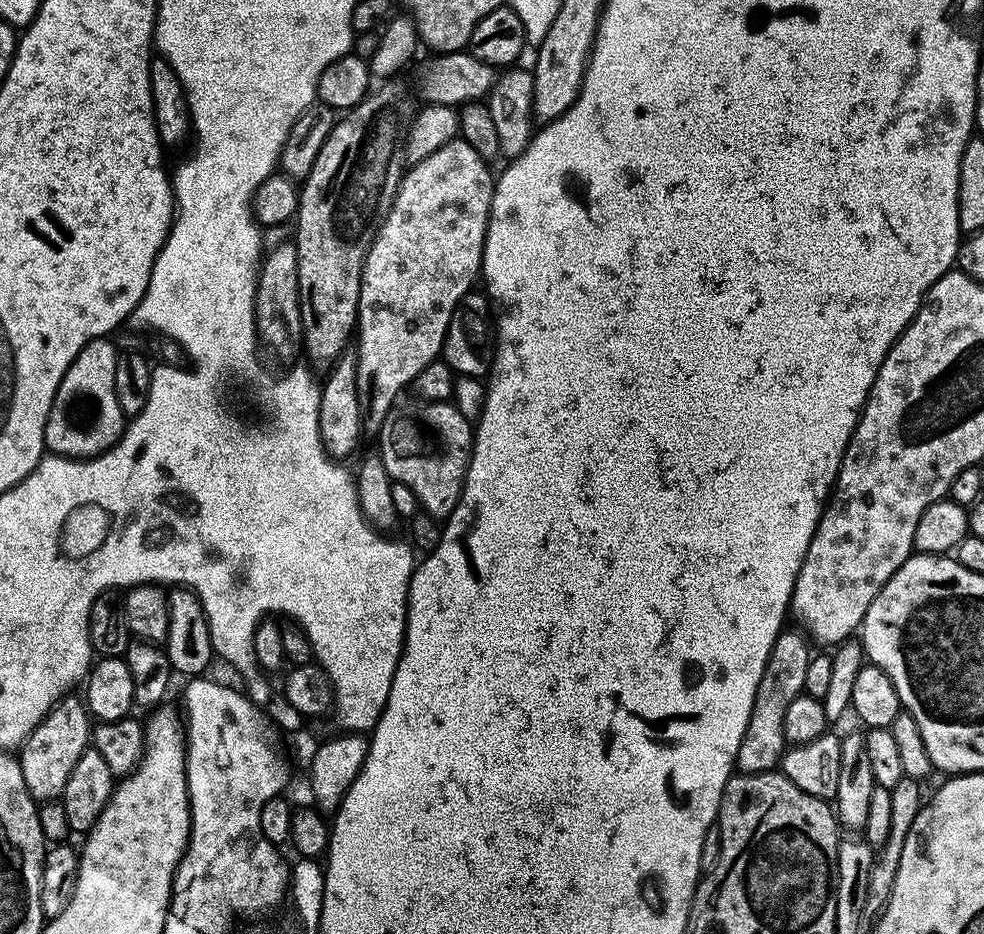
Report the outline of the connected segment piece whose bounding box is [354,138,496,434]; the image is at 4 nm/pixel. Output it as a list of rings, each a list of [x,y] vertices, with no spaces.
[[[462,138],[455,139],[451,144],[444,146],[424,161],[417,163],[412,168],[414,169],[413,172],[411,169],[401,182],[394,206],[390,210],[390,214],[384,219],[384,225],[381,226],[380,233],[376,235],[376,240],[372,243],[368,260],[364,264],[364,277],[362,278],[362,290],[360,291],[360,323],[358,325],[360,361],[357,359],[354,364],[354,377],[356,376],[354,391],[360,396],[359,405],[363,416],[362,424],[367,431],[369,428],[372,434],[379,433],[386,417],[392,413],[393,408],[397,407],[398,401],[401,399],[399,396],[407,388],[415,385],[417,378],[431,364],[435,364],[441,359],[446,334],[450,330],[450,322],[454,318],[454,310],[458,310],[462,298],[466,298],[469,292],[477,287],[478,281],[481,279],[484,270],[484,247],[488,241],[488,224],[492,221],[492,199],[496,193],[494,172],[492,176],[492,172],[488,168],[491,168],[489,161],[484,160],[478,154],[478,150],[474,150],[474,146],[470,146]]]

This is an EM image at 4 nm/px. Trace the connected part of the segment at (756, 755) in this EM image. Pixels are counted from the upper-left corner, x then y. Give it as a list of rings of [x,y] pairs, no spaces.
[[[785,630],[780,633],[778,642],[774,642],[766,674],[762,674],[762,686],[758,686],[758,694],[754,698],[750,726],[746,726],[746,738],[742,738],[736,759],[736,768],[745,776],[777,771],[781,767],[784,753],[790,747],[786,738],[786,714],[796,699],[805,695],[806,674],[814,655],[809,637],[803,631],[795,631]]]

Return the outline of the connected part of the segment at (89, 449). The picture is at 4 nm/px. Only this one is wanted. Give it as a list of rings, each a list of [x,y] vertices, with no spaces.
[[[108,338],[90,342],[70,366],[46,426],[44,442],[49,453],[70,460],[95,460],[119,444],[126,431],[126,417],[114,386],[121,353],[112,342]]]

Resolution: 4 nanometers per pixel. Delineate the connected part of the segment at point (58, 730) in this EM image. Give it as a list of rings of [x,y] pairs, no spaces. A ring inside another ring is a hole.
[[[76,694],[65,696],[19,749],[18,759],[22,766],[22,778],[26,778],[26,790],[30,790],[38,802],[59,801],[70,782],[70,774],[74,774],[74,766],[82,762],[82,754],[90,751],[93,740],[94,720],[87,703],[81,697],[79,700]]]

